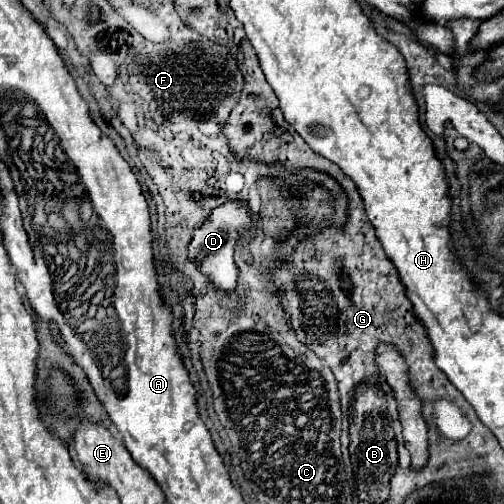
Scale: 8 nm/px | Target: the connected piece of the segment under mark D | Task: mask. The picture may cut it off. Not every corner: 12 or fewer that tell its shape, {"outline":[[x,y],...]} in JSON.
{"outline":[[233,198],[193,230],[189,260],[223,292],[239,284],[235,248],[263,214]]}

